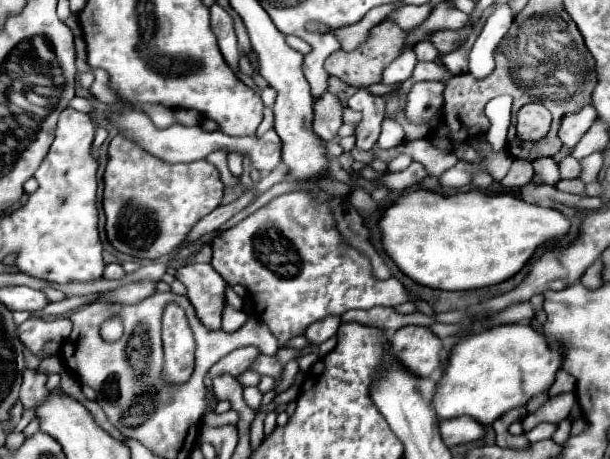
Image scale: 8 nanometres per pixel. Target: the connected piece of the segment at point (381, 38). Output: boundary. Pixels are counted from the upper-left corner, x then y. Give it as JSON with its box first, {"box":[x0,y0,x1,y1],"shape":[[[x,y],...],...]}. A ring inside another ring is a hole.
{"box":[325,19,405,89],"shape":[[[387,19],[381,25],[383,25],[383,29],[377,25],[371,31],[369,41],[365,41],[359,49],[351,51],[351,53],[339,49],[339,51],[331,53],[327,57],[327,61],[325,61],[327,73],[339,77],[343,83],[347,83],[349,87],[357,87],[357,89],[363,89],[363,87],[371,87],[371,85],[381,83],[381,73],[385,71],[385,67],[393,63],[401,55],[401,49],[403,49],[403,43],[405,43],[405,31],[395,21],[389,21]]]}

